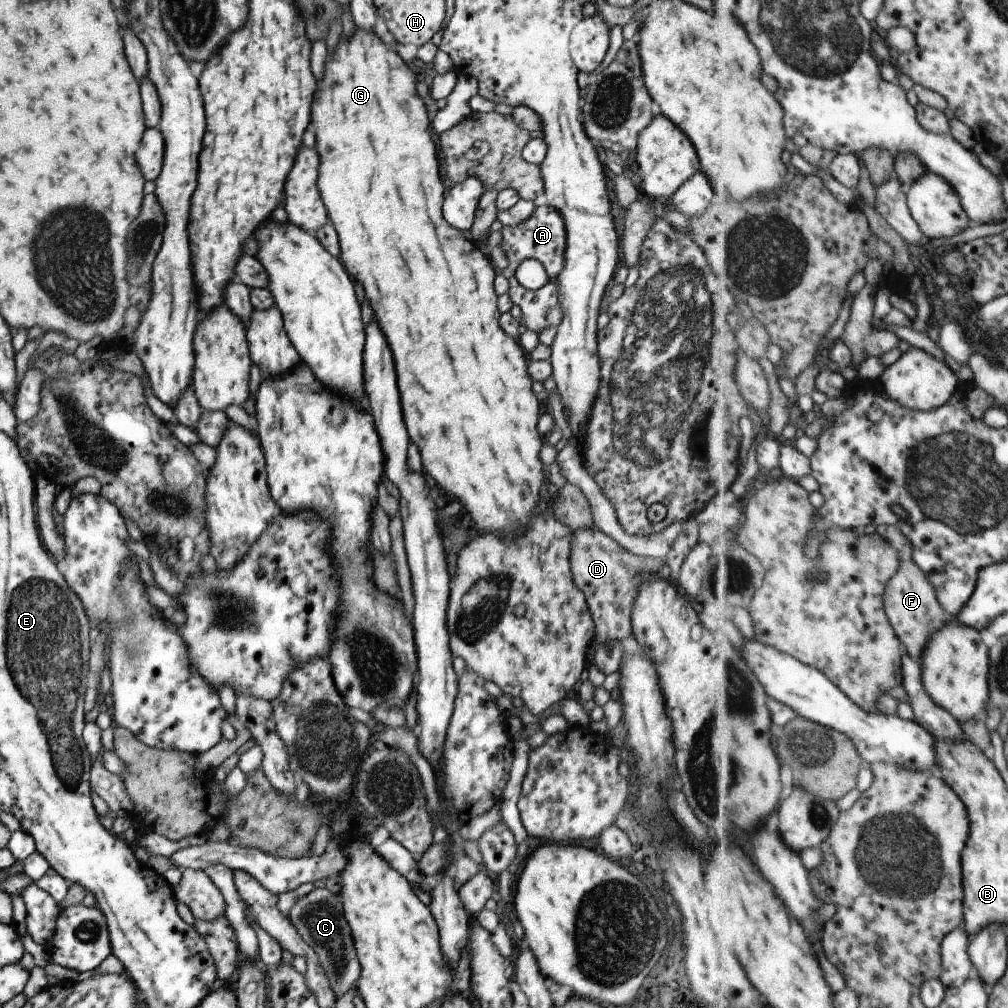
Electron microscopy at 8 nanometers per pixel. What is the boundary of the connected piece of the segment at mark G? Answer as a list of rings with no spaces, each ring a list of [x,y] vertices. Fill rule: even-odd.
[[[355,26],[355,32],[350,37],[344,37],[343,32],[340,32],[340,38],[338,38],[338,44],[336,44],[334,54],[330,54],[330,52],[328,52],[324,74],[322,79],[316,84],[316,92],[314,92],[312,106],[310,106],[310,123],[312,123],[316,128],[316,152],[320,154],[320,166],[318,166],[318,190],[320,190],[322,202],[324,202],[324,204],[326,204],[326,208],[328,208],[330,220],[334,222],[334,228],[336,228],[336,232],[338,232],[338,236],[340,236],[340,248],[342,248],[342,254],[340,254],[339,259],[342,260],[342,258],[344,258],[344,262],[342,263],[346,266],[346,270],[350,272],[350,276],[354,276],[356,280],[360,280],[360,284],[364,286],[366,296],[368,296],[368,300],[370,300],[370,304],[372,304],[372,308],[374,308],[374,314],[376,314],[376,318],[380,320],[380,328],[384,330],[386,340],[388,340],[388,344],[390,344],[390,346],[392,346],[392,350],[394,350],[394,362],[396,362],[396,374],[398,374],[398,388],[400,388],[402,410],[404,410],[404,424],[406,424],[406,430],[408,430],[410,440],[412,440],[412,442],[418,446],[418,450],[420,450],[422,466],[424,466],[426,474],[428,474],[428,476],[432,476],[432,478],[434,478],[434,482],[436,482],[442,490],[446,490],[448,494],[452,494],[452,496],[454,496],[454,498],[456,498],[456,500],[466,508],[466,512],[472,516],[472,522],[474,522],[482,532],[486,532],[486,534],[498,534],[498,536],[510,536],[510,534],[516,534],[516,532],[526,530],[526,526],[530,524],[530,518],[532,518],[532,514],[534,514],[534,510],[536,510],[536,506],[538,506],[538,501],[540,500],[540,488],[542,488],[542,482],[544,482],[544,468],[542,468],[542,462],[540,462],[540,458],[538,458],[542,438],[540,438],[541,434],[536,432],[536,430],[538,430],[538,418],[540,418],[540,414],[538,412],[540,412],[541,396],[535,395],[532,391],[533,380],[530,378],[530,374],[528,374],[526,364],[527,358],[524,355],[524,350],[519,344],[519,341],[515,338],[508,338],[508,335],[504,334],[504,332],[502,332],[502,328],[498,326],[498,316],[500,316],[500,312],[498,312],[498,306],[496,306],[496,291],[494,288],[496,274],[494,271],[494,263],[489,261],[488,258],[486,258],[486,255],[476,248],[473,239],[471,239],[470,232],[468,232],[468,234],[462,234],[460,230],[454,230],[452,226],[448,226],[448,222],[442,218],[444,186],[442,186],[442,180],[440,180],[440,168],[438,168],[436,146],[434,146],[434,142],[432,142],[432,134],[430,134],[430,120],[428,120],[428,114],[426,114],[426,108],[424,108],[423,98],[420,97],[417,92],[417,83],[414,72],[412,72],[406,62],[398,55],[398,53],[396,53],[392,46],[386,45],[374,30],[362,30],[362,28]],[[458,236],[468,236],[468,238],[470,238],[470,242],[466,242],[466,240],[462,240],[462,238],[460,238],[460,240],[454,240],[454,238],[458,238]]]

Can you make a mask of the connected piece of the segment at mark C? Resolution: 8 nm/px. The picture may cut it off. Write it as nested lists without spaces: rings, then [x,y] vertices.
[[[328,888],[313,889],[303,898],[298,898],[290,910],[290,922],[297,930],[298,936],[316,952],[330,982],[330,988],[338,997],[352,990],[361,974],[352,933],[342,912],[339,893],[333,894]]]

